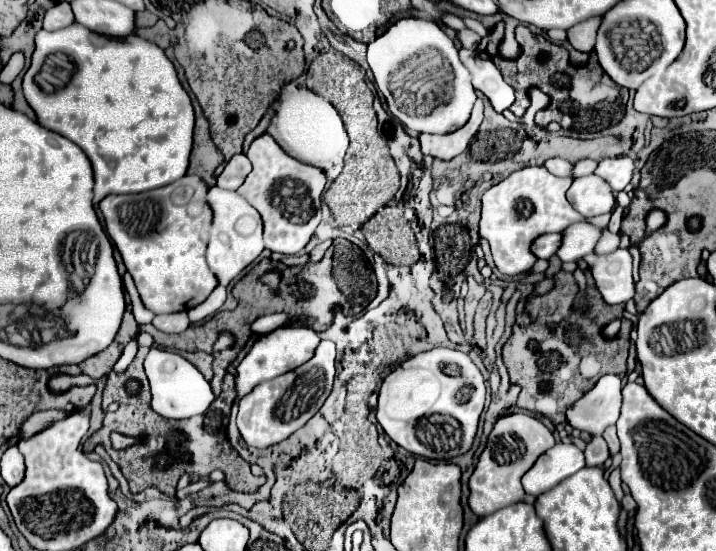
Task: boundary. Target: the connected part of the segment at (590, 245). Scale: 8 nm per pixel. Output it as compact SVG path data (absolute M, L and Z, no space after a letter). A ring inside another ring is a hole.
M586 221L574 223L574 225L564 229L562 245L556 251L556 255L560 257L560 261L578 261L584 255L594 251L600 237L602 237L600 227L596 227L592 223L586 223Z

